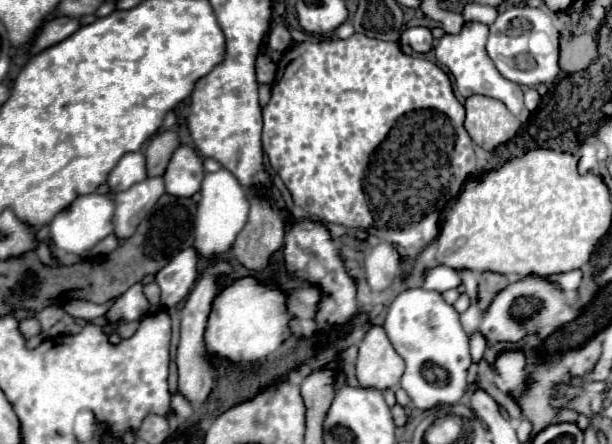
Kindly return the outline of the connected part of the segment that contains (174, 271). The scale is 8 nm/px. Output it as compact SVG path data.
M194 248L182 250L178 256L174 256L174 260L170 260L170 264L166 264L158 274L156 274L156 282L162 290L162 304L166 308L172 308L176 304L180 304L192 290L198 270L198 252Z

